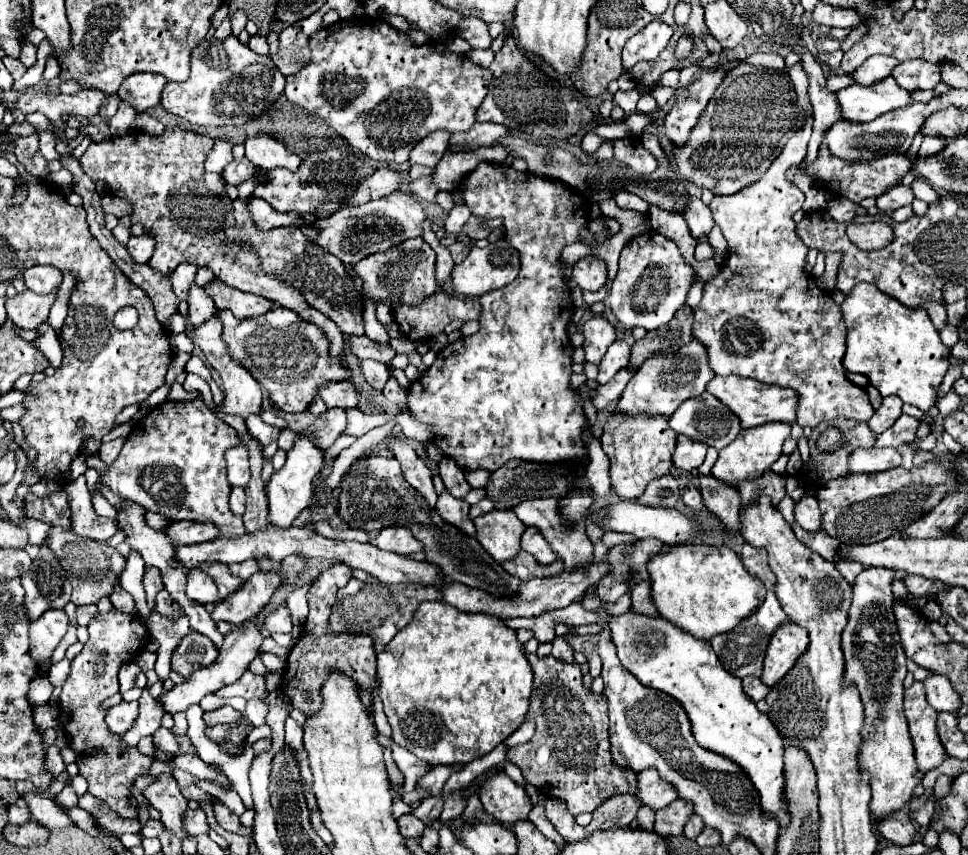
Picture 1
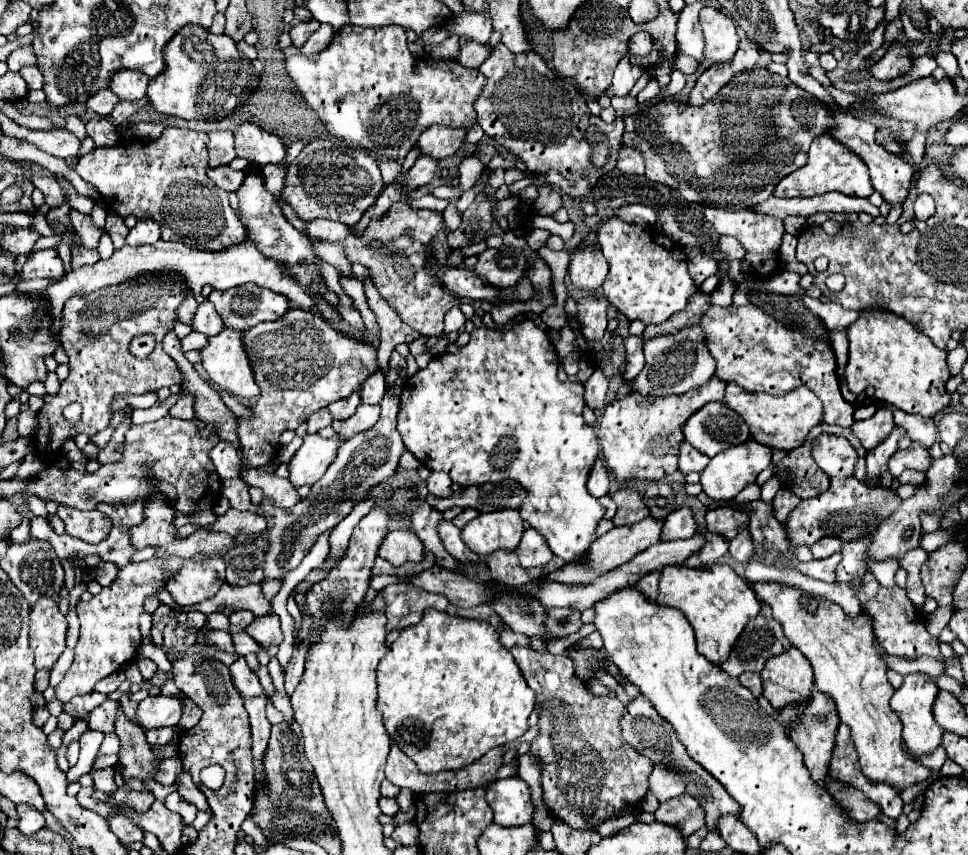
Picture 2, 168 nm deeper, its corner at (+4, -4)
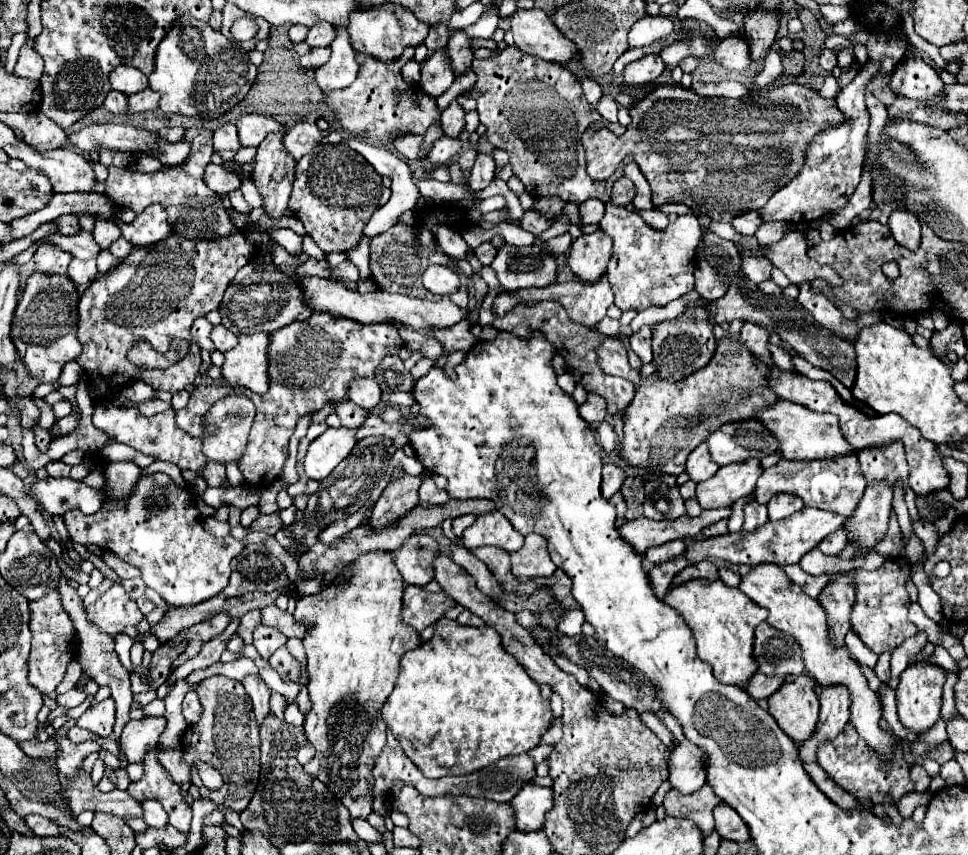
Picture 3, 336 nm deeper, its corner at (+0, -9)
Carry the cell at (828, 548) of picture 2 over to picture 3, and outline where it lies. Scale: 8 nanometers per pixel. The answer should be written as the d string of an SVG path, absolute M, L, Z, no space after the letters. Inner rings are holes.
M840 528L840 530L836 530L834 534L828 534L828 538L822 540L820 546L818 546L818 550L824 552L824 554L828 554L828 556L836 556L836 554L840 554L844 550L846 544L848 544L846 532L844 532L844 528Z

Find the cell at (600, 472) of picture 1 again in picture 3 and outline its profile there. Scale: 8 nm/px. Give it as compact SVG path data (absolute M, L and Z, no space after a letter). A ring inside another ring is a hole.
M606 464L602 468L602 496L610 498L612 494L616 494L620 490L624 478L626 478L626 472L620 466Z

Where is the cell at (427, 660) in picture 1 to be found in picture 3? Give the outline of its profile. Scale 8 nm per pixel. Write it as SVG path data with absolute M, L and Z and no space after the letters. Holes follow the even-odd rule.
M448 618L436 622L434 636L428 642L402 656L400 676L382 706L382 718L402 744L404 754L426 778L472 774L500 758L528 752L540 744L542 734L552 726L550 704L546 700L542 702L538 684L502 648L500 634L490 626L460 626Z

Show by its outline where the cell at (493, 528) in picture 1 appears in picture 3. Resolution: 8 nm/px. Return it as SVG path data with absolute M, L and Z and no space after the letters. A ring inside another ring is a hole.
M492 510L478 516L476 522L462 532L462 544L468 550L480 546L498 546L508 552L516 552L524 544L524 536L520 536L498 510Z

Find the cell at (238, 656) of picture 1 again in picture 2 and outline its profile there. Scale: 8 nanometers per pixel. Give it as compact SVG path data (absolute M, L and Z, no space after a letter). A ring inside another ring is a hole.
M146 697L138 705L138 723L144 729L152 727L176 727L182 717L182 705L186 697Z

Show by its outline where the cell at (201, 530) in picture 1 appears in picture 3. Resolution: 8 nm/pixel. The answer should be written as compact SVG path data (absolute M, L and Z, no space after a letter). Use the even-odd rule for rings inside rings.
M278 512L260 516L260 518L252 524L252 530L256 530L256 532L266 532L266 534L276 534L280 528L282 528L282 520L280 520Z

